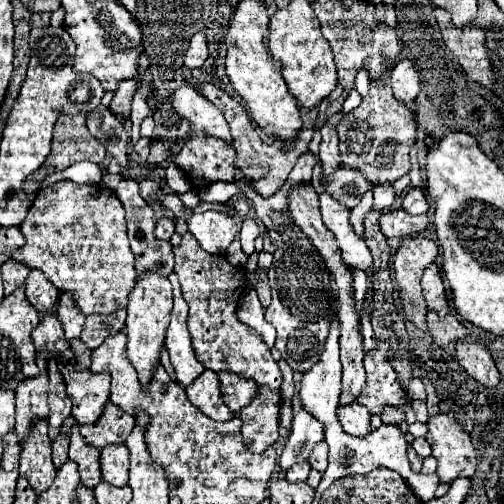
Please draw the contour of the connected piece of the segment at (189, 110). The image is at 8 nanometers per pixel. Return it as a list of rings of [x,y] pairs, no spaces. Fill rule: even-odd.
[[[184,86],[174,92],[172,96],[172,108],[180,118],[190,120],[190,132],[206,132],[220,136],[224,140],[232,140],[228,122],[220,108],[216,108],[208,98],[198,94],[194,88]]]

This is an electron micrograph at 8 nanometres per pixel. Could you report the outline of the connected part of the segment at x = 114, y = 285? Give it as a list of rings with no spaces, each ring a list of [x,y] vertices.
[[[70,180],[50,184],[36,194],[26,220],[20,224],[20,230],[26,238],[26,244],[20,250],[14,250],[12,258],[32,270],[42,270],[58,290],[72,292],[82,314],[110,314],[126,308],[128,294],[132,292],[132,286],[136,286],[136,270],[126,236],[124,208],[110,188],[106,188],[104,184],[74,184]]]

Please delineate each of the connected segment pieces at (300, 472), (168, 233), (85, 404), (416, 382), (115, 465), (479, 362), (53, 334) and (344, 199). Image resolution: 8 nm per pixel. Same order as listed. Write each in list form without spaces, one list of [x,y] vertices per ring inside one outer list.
[[[298,462],[296,466],[286,470],[286,480],[288,482],[302,482],[302,480],[308,478],[308,472],[310,472],[310,464],[308,462]]]
[[[160,218],[156,222],[156,230],[154,230],[154,236],[158,240],[170,240],[174,234],[174,222],[170,218]]]
[[[72,358],[68,364],[60,364],[60,372],[64,376],[66,382],[66,390],[68,396],[72,400],[72,416],[80,422],[80,424],[92,424],[100,418],[108,398],[110,398],[110,374],[108,372],[100,372],[94,374],[92,370],[80,370],[76,368],[76,358]]]
[[[412,378],[408,384],[408,398],[410,400],[426,400],[426,392],[424,392],[424,384],[420,378]]]
[[[112,444],[106,446],[100,454],[100,470],[102,480],[112,486],[124,486],[128,484],[128,448],[126,444]]]
[[[458,342],[456,344],[456,360],[460,366],[482,386],[496,386],[500,382],[500,372],[492,360],[492,354],[488,348],[472,342]]]
[[[50,314],[50,316],[44,316],[40,320],[40,324],[32,330],[32,340],[34,340],[34,346],[36,350],[48,350],[50,358],[54,356],[64,356],[68,354],[68,340],[64,338],[64,328],[60,326],[60,320],[56,318],[56,314]]]
[[[340,166],[328,180],[322,178],[320,184],[334,200],[346,208],[354,208],[360,202],[362,194],[372,188],[372,182],[368,182],[364,174],[346,166]]]

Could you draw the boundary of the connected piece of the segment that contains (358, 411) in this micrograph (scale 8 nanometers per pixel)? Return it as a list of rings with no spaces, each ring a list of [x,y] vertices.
[[[348,404],[338,408],[338,420],[342,428],[352,436],[366,436],[370,432],[370,412],[360,404]]]

